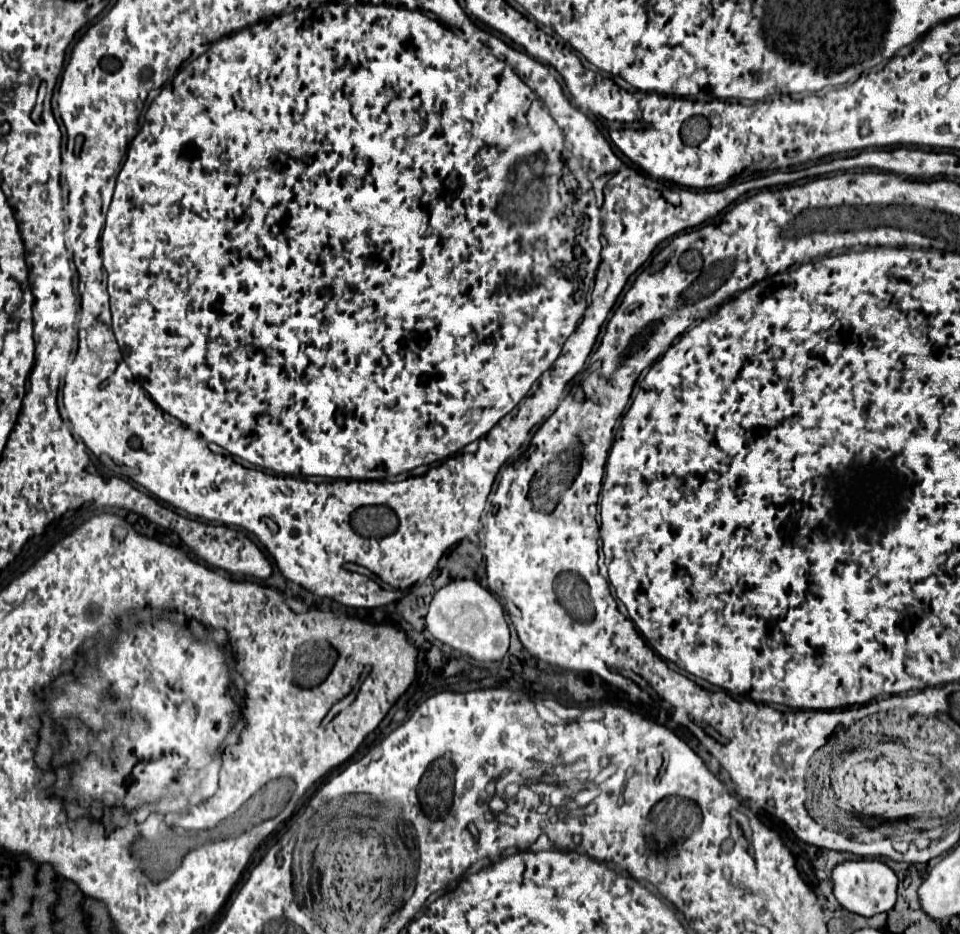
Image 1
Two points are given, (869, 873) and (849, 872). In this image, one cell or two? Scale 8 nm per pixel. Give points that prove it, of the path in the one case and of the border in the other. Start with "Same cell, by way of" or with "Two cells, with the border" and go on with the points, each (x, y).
Same cell, by way of (869, 872)

